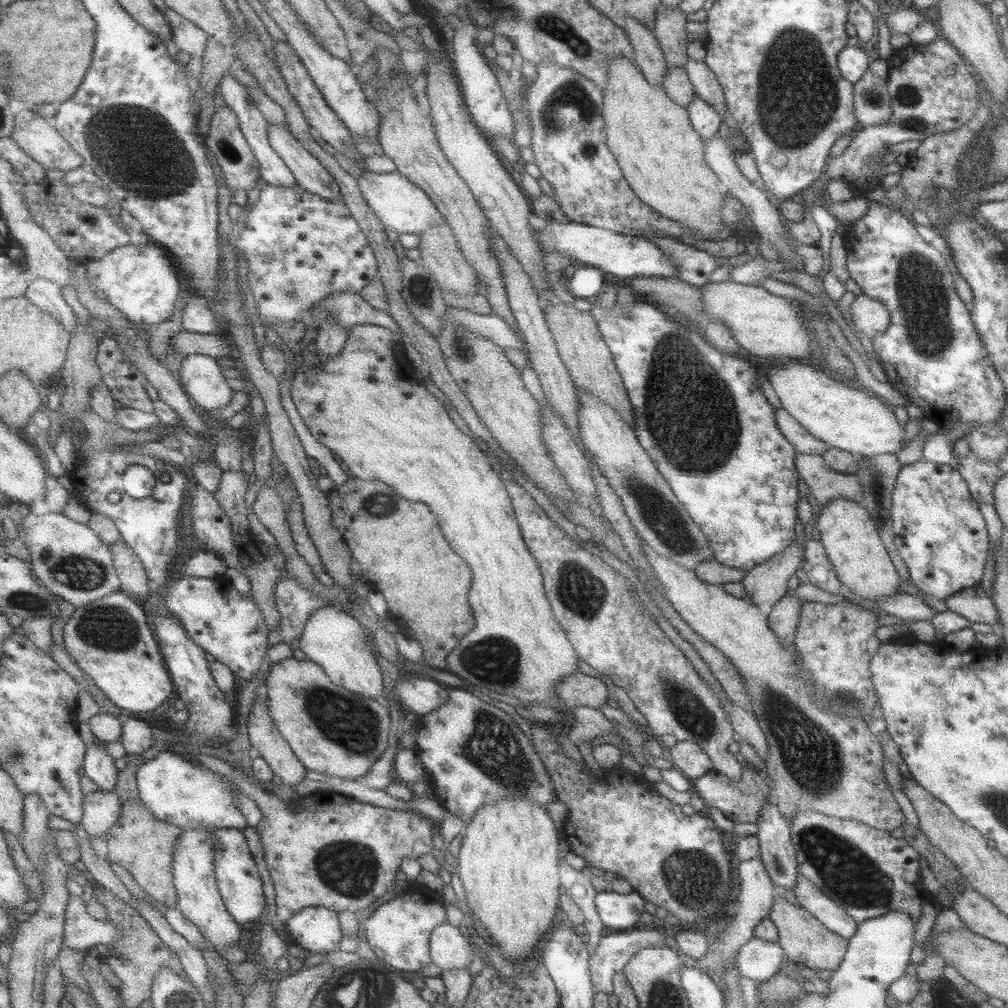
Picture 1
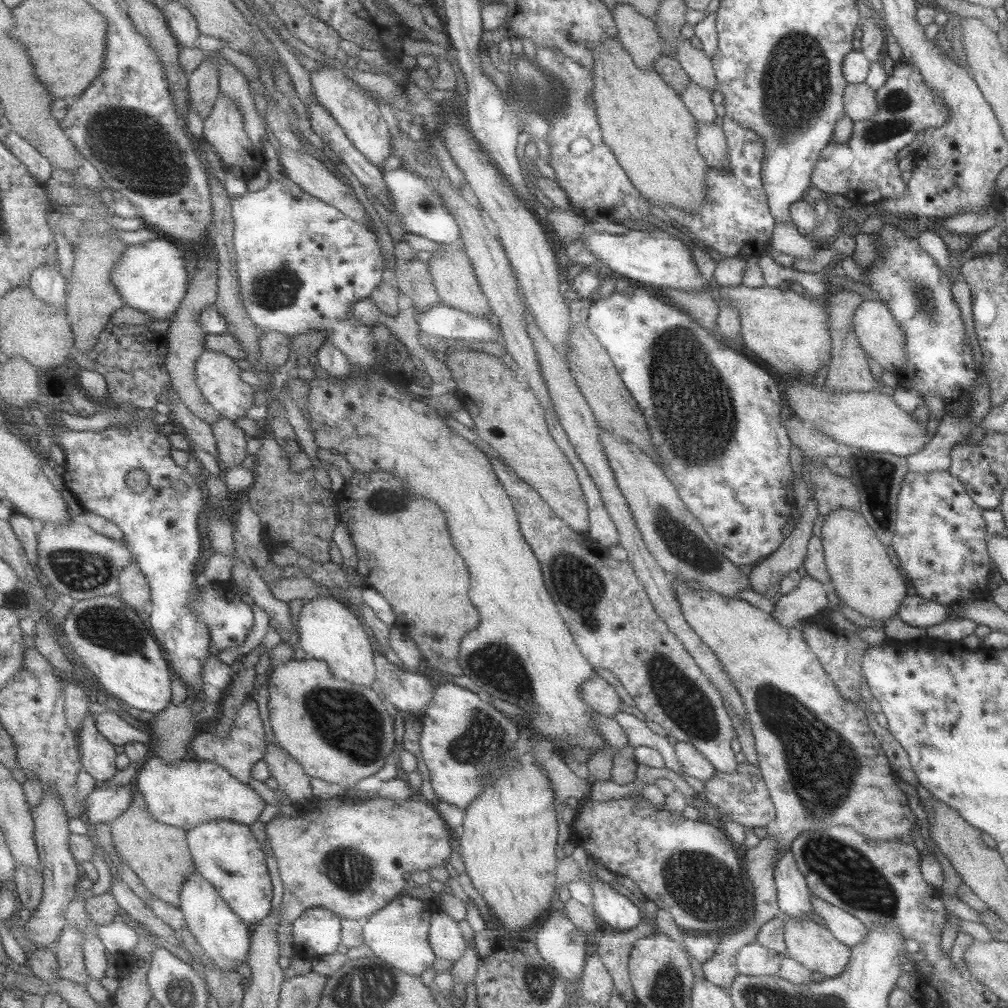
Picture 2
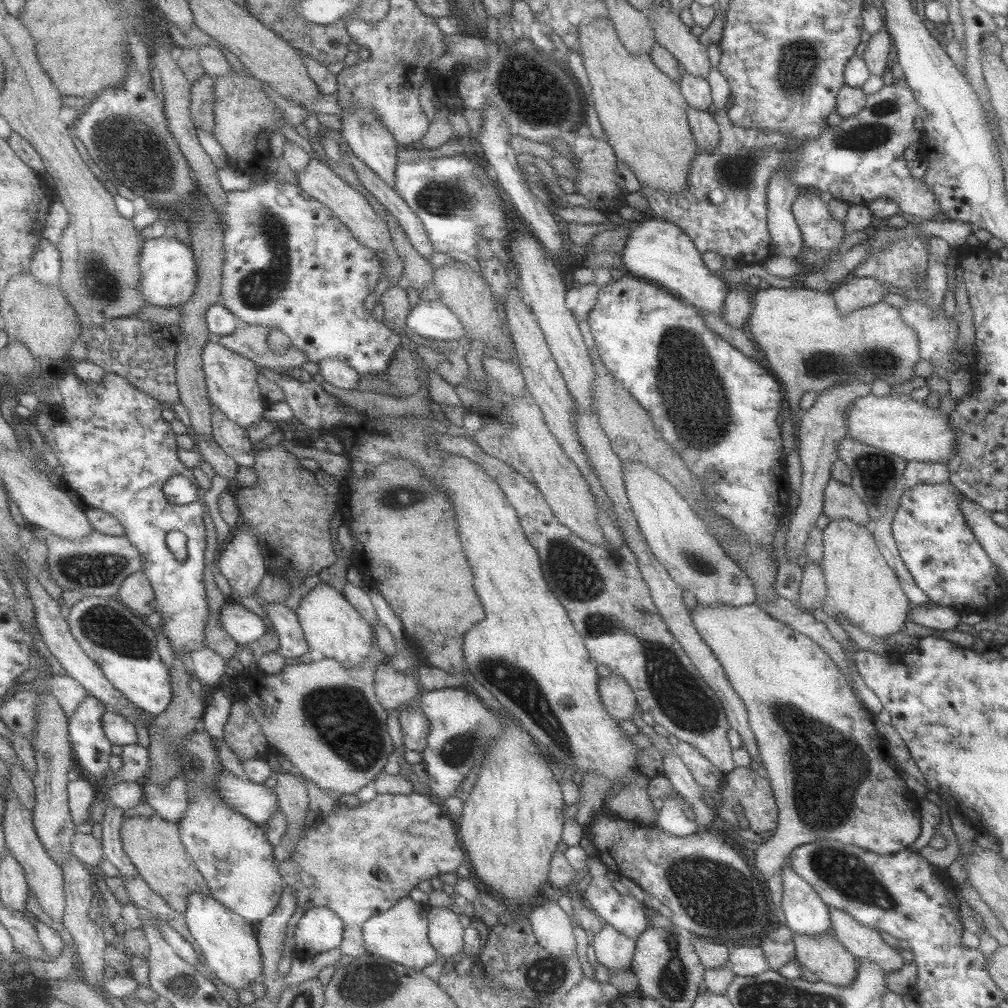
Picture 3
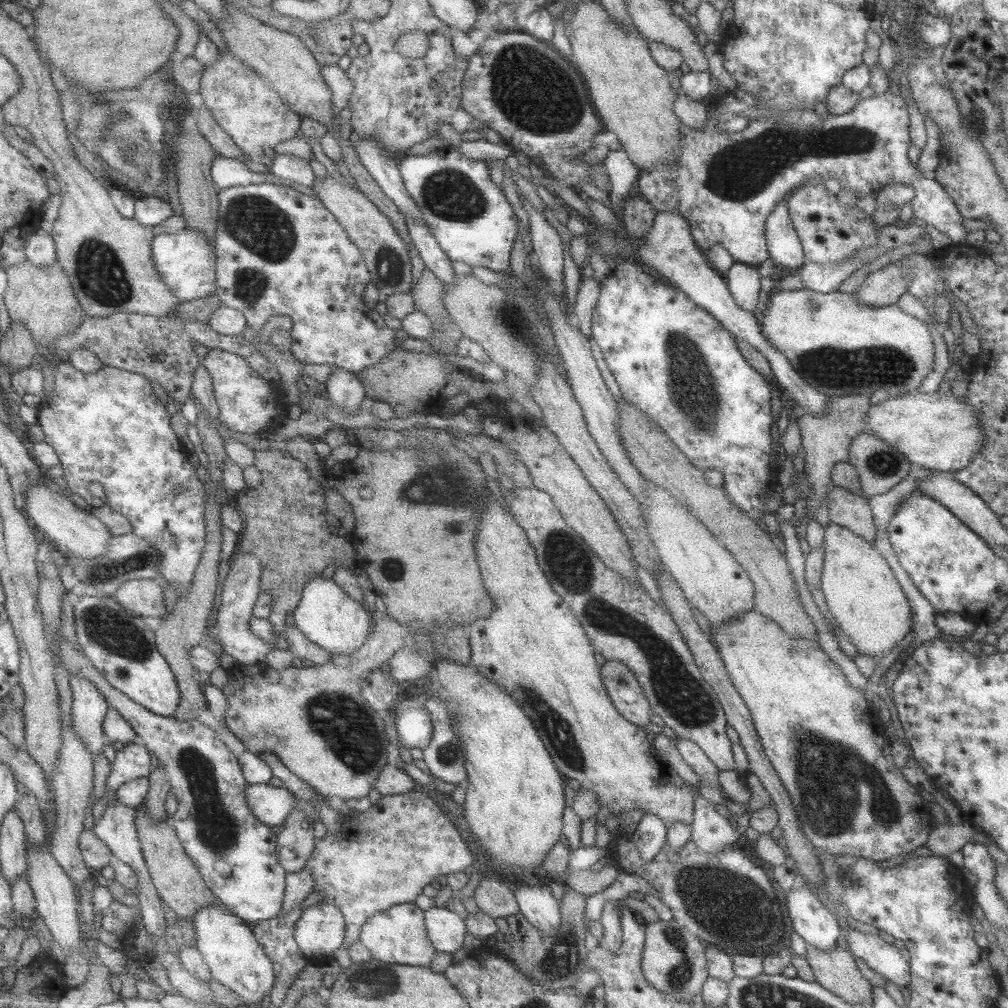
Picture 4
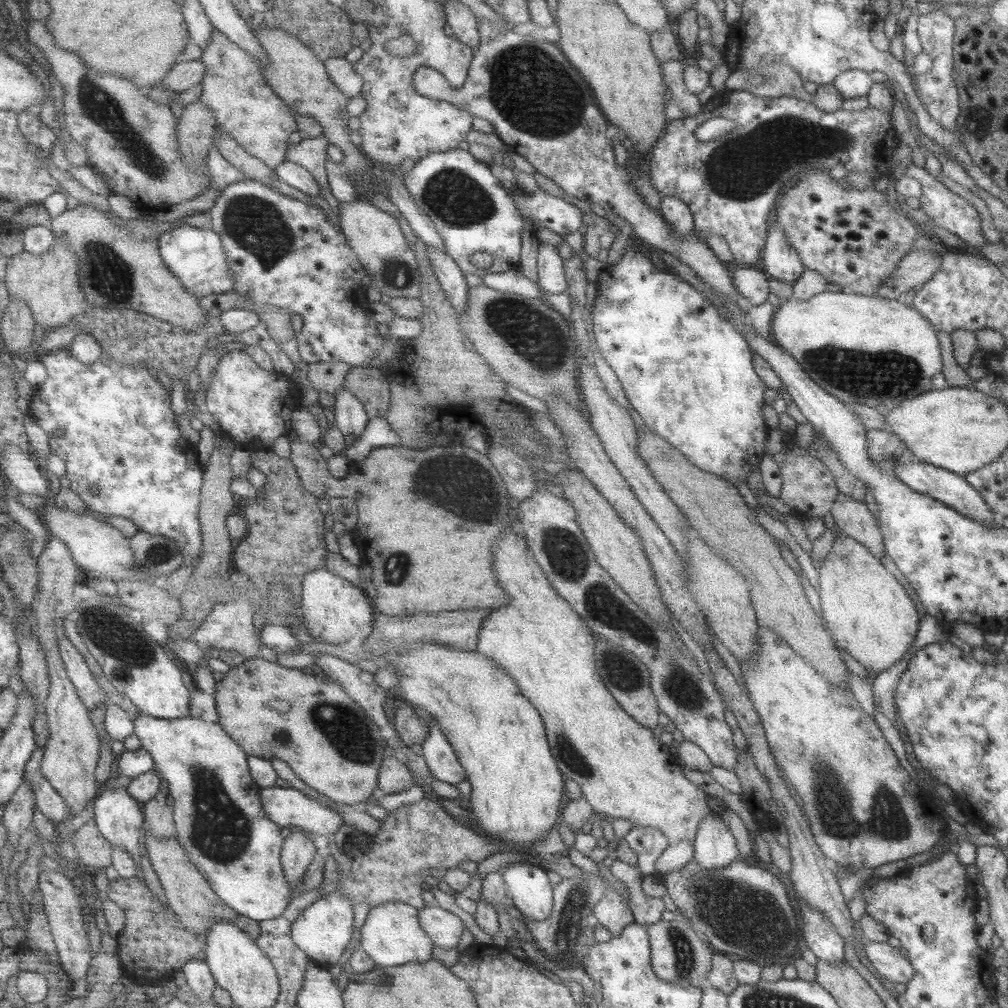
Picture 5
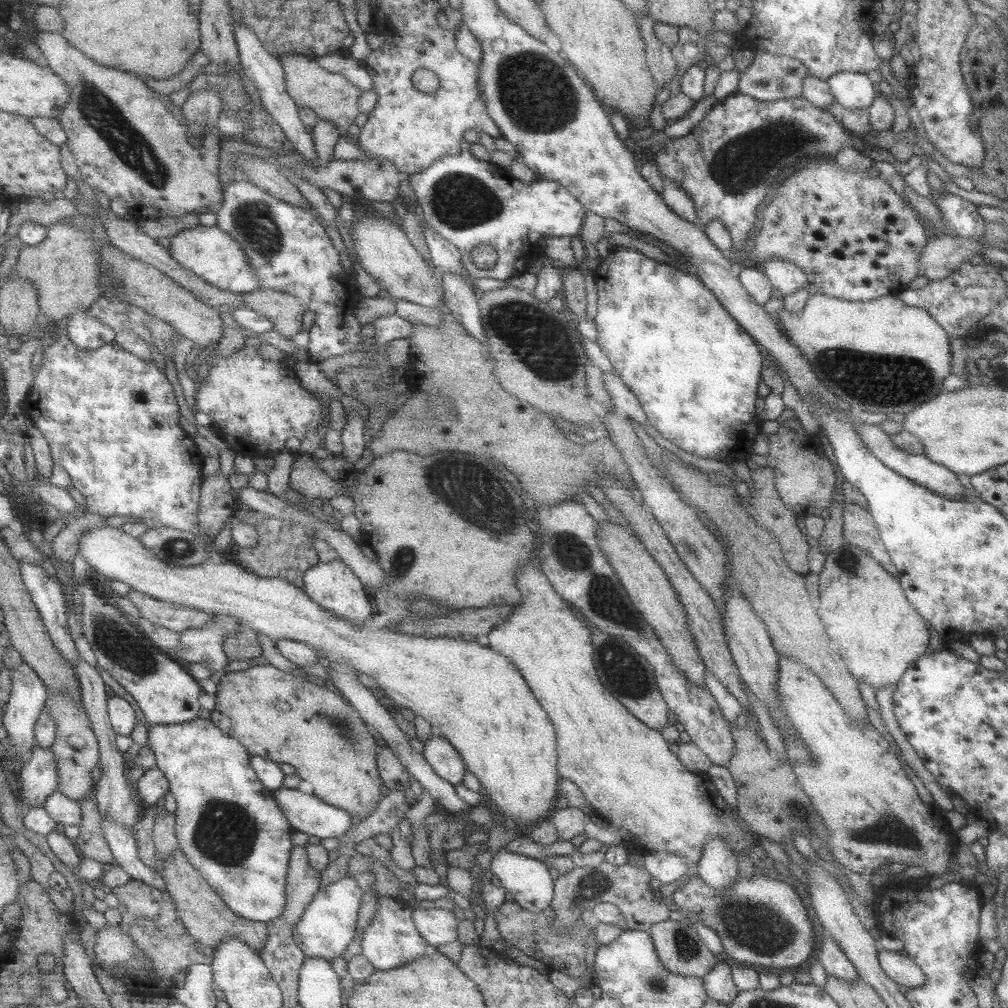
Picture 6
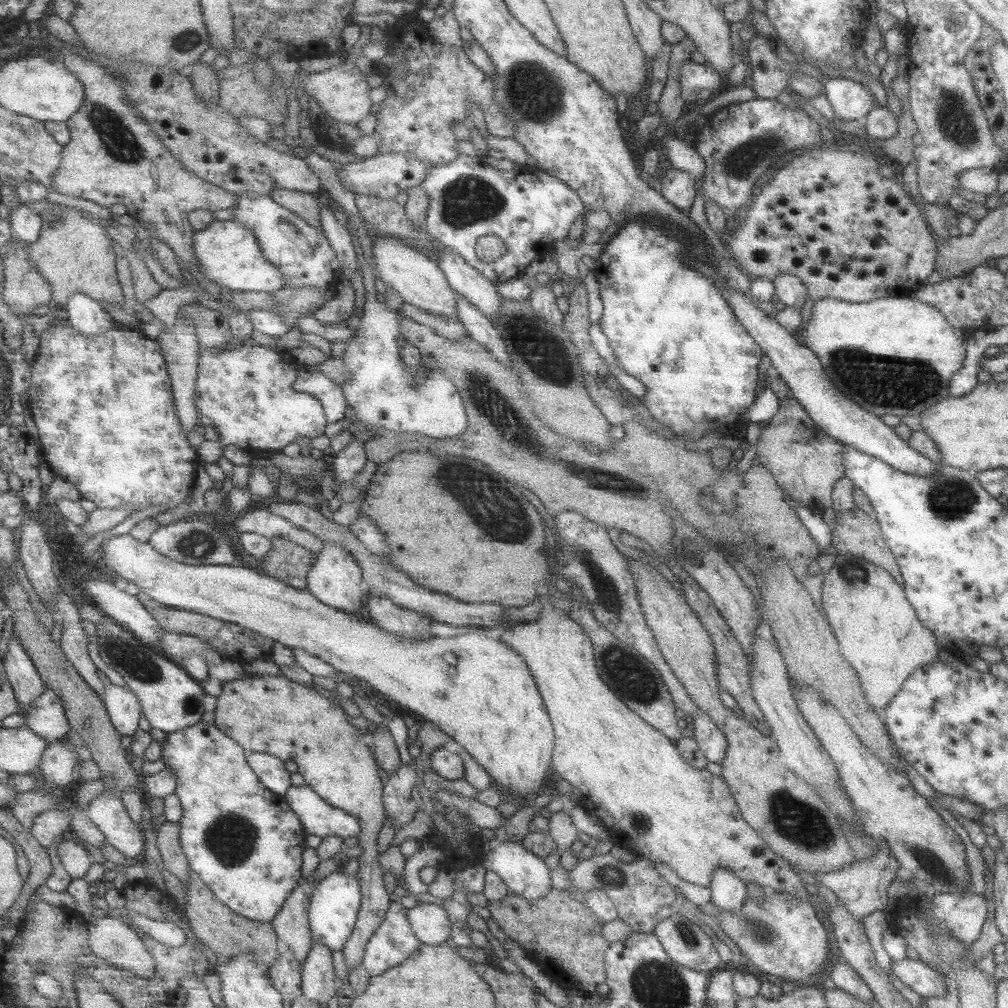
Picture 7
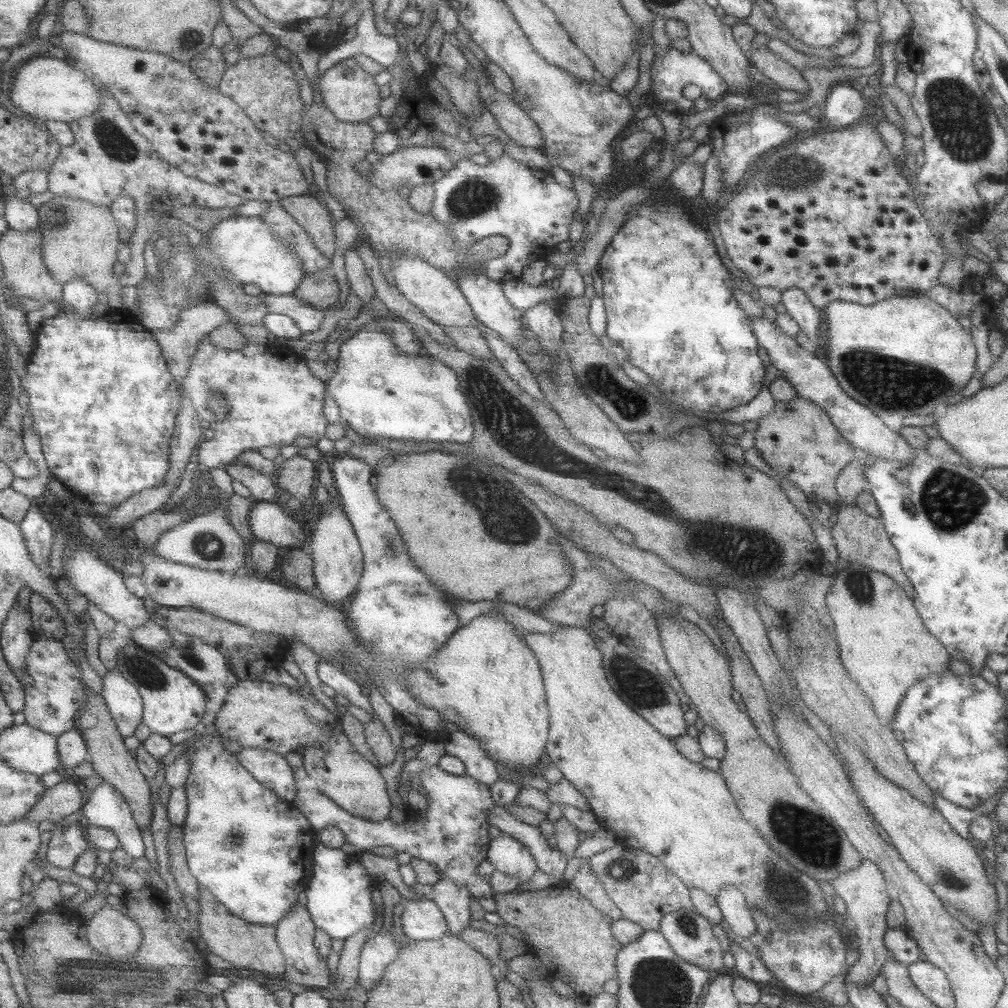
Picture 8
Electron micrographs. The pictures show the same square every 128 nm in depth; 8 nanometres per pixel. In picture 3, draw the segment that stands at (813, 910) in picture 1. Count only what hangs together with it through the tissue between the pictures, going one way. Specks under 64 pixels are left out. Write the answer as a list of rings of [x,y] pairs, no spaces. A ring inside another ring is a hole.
[[[828,907],[830,933],[856,959],[868,959],[873,965],[892,973],[905,963],[897,950],[888,946],[879,933],[863,926],[843,910]]]

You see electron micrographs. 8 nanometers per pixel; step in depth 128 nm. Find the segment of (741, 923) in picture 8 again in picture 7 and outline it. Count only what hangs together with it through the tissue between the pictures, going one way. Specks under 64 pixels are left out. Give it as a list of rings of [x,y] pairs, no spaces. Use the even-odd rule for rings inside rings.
[[[717,866],[709,875],[711,875],[708,886],[711,904],[725,912],[737,912],[747,898],[743,880],[739,880],[731,870],[721,866]]]

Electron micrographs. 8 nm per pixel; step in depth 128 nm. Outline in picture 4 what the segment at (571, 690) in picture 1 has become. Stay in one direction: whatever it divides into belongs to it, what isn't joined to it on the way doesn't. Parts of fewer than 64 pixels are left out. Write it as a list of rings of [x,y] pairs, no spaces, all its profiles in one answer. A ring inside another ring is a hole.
[[[605,660],[600,666],[600,677],[619,715],[631,724],[647,729],[652,713],[631,669],[621,661]]]

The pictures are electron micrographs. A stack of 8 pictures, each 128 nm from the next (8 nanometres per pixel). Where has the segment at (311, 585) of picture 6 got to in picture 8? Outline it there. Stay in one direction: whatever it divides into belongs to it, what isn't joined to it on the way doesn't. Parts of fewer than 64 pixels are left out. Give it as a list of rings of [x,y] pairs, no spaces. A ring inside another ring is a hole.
[[[327,502],[320,518],[312,527],[311,534],[310,547],[314,557],[317,592],[321,593],[329,604],[336,602],[346,606],[359,591],[365,566],[362,544],[344,506],[340,502]]]

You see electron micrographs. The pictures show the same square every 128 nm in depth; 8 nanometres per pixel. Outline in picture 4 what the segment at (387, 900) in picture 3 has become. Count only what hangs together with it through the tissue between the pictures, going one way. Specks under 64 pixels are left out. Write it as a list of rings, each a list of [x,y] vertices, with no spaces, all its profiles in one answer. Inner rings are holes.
[[[423,792],[381,796],[381,799],[357,816],[347,816],[339,833],[327,833],[316,842],[315,852],[305,864],[307,871],[315,877],[313,891],[321,892],[322,900],[337,905],[345,914],[346,943],[335,954],[335,960],[344,969],[354,966],[349,946],[360,941],[363,926],[379,911],[386,911],[398,904],[415,902],[424,888],[431,882],[444,880],[450,873],[461,872],[475,864],[475,854],[459,828],[449,820],[437,801]]]

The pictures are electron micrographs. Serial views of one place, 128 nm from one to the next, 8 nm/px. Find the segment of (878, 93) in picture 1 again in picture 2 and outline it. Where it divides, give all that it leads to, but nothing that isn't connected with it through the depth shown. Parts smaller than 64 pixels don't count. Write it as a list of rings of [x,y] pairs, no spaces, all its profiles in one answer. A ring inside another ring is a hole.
[[[865,82],[847,83],[843,91],[845,115],[852,121],[871,119],[877,111],[878,103],[875,100],[875,90],[869,88]]]

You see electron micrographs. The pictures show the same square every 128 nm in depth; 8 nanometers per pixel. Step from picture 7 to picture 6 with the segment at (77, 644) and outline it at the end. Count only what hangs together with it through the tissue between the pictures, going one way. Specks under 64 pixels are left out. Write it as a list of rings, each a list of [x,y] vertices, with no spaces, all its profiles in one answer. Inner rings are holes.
[[[79,659],[78,680],[82,686],[82,702],[84,709],[88,714],[88,718],[92,722],[92,730],[95,731],[100,743],[100,768],[102,776],[96,784],[97,801],[99,801],[100,812],[103,819],[108,822],[119,822],[125,824],[130,830],[135,830],[139,821],[145,812],[145,806],[137,806],[133,800],[133,792],[129,788],[129,781],[127,780],[127,772],[129,769],[129,760],[127,754],[121,752],[117,748],[117,733],[110,722],[110,713],[108,710],[109,696],[107,696],[107,684],[103,680],[103,676],[98,672],[97,665],[91,666],[87,660]]]

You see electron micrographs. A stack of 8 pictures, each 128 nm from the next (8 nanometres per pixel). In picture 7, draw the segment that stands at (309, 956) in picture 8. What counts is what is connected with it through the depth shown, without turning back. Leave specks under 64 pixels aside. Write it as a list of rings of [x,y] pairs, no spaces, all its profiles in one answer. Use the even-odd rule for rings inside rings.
[[[318,870],[301,878],[297,888],[291,892],[282,911],[273,921],[279,941],[293,950],[294,958],[301,965],[301,970],[314,946],[309,912],[315,885],[321,879],[323,876]]]

